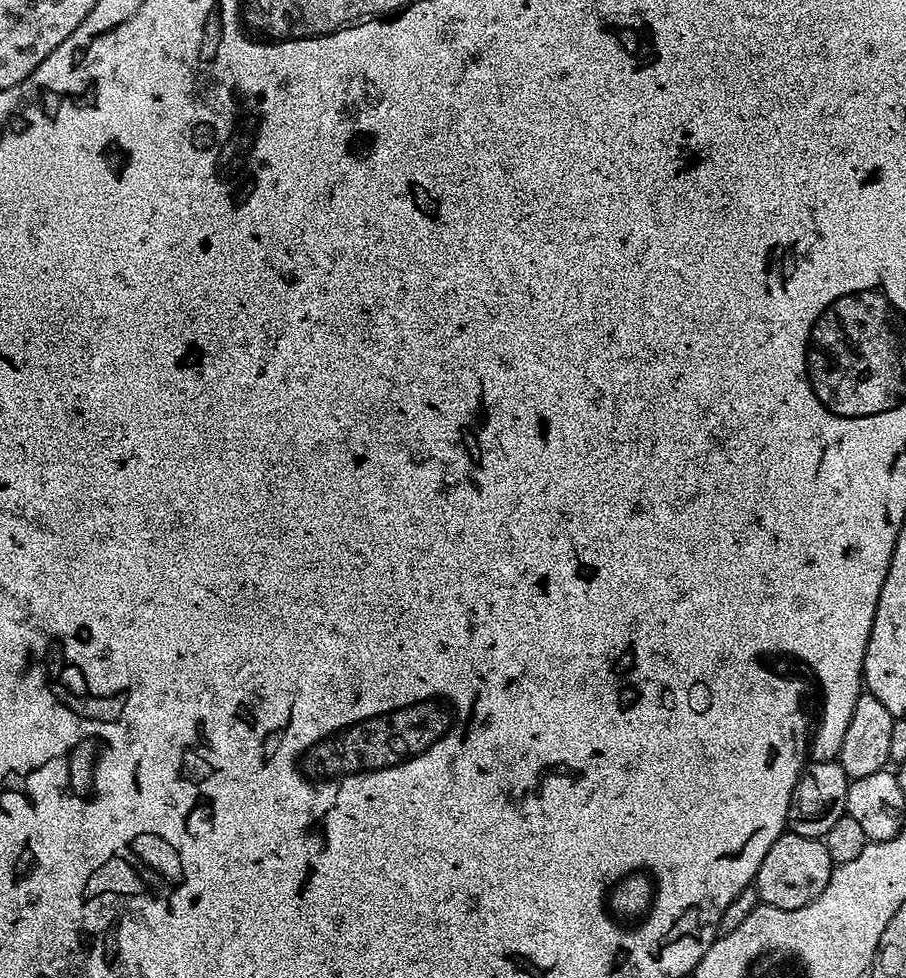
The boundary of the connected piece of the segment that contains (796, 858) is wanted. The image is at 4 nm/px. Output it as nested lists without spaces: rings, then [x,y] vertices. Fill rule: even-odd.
[[[785,831],[774,846],[766,850],[766,858],[762,858],[762,866],[756,875],[754,887],[760,896],[760,904],[769,904],[778,910],[798,910],[814,902],[818,894],[826,890],[833,867],[823,839]]]

